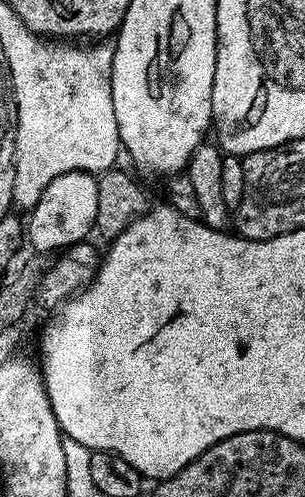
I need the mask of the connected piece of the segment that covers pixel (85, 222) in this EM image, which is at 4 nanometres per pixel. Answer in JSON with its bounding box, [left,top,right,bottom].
[27,172,99,253]

